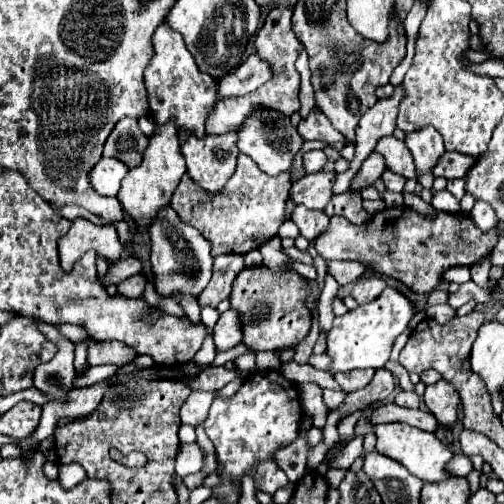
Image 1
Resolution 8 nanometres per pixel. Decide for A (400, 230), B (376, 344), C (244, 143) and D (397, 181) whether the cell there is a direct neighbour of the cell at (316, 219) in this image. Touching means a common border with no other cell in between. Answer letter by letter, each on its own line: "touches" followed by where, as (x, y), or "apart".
A: touches (323, 230)
B: apart
C: apart
D: apart

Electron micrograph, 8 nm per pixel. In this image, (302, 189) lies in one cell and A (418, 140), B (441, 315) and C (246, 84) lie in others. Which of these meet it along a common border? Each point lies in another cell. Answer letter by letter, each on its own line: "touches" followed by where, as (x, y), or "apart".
A: apart
B: apart
C: apart

